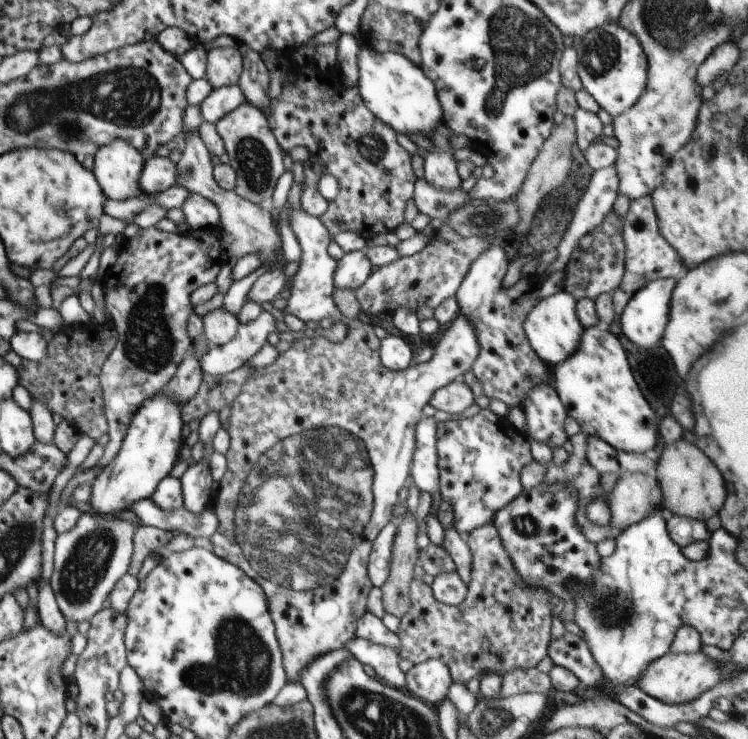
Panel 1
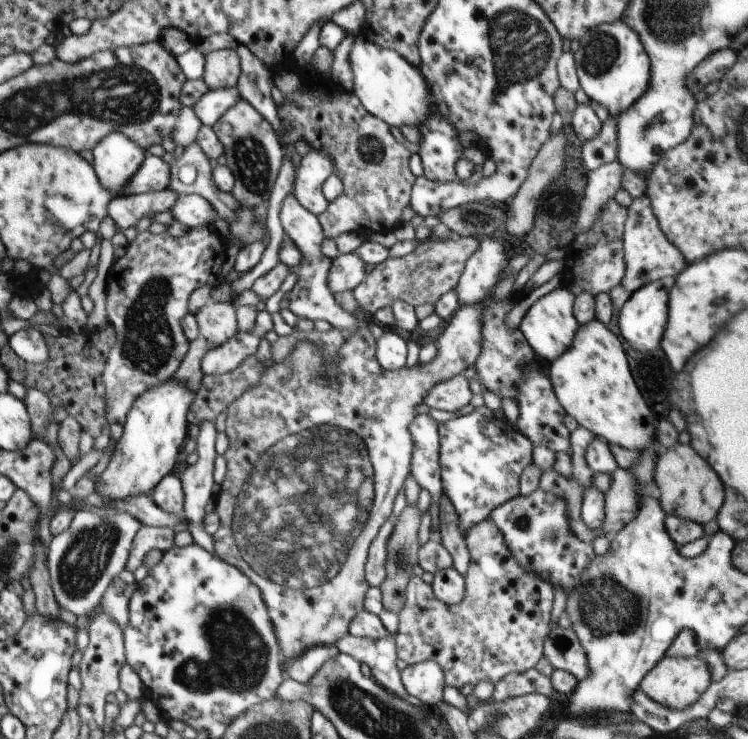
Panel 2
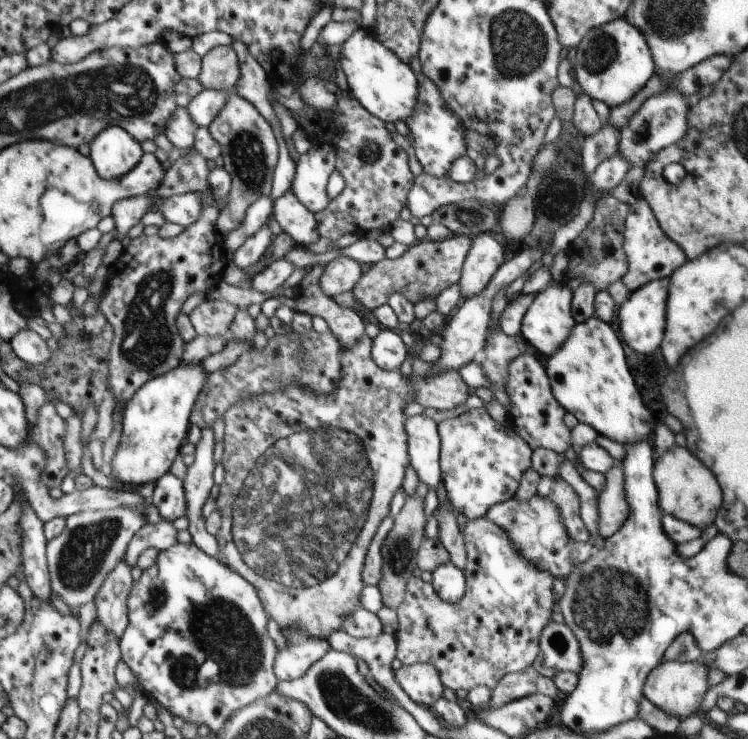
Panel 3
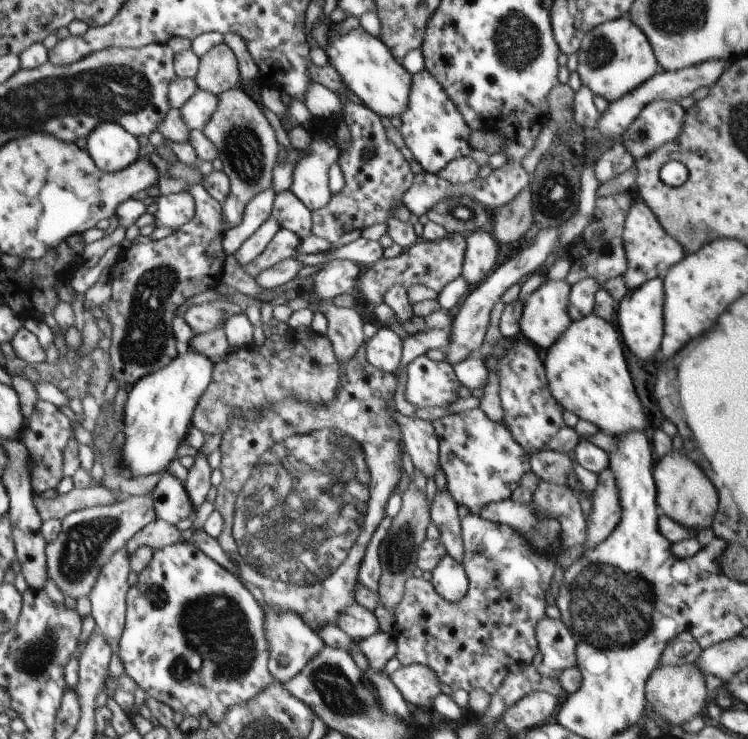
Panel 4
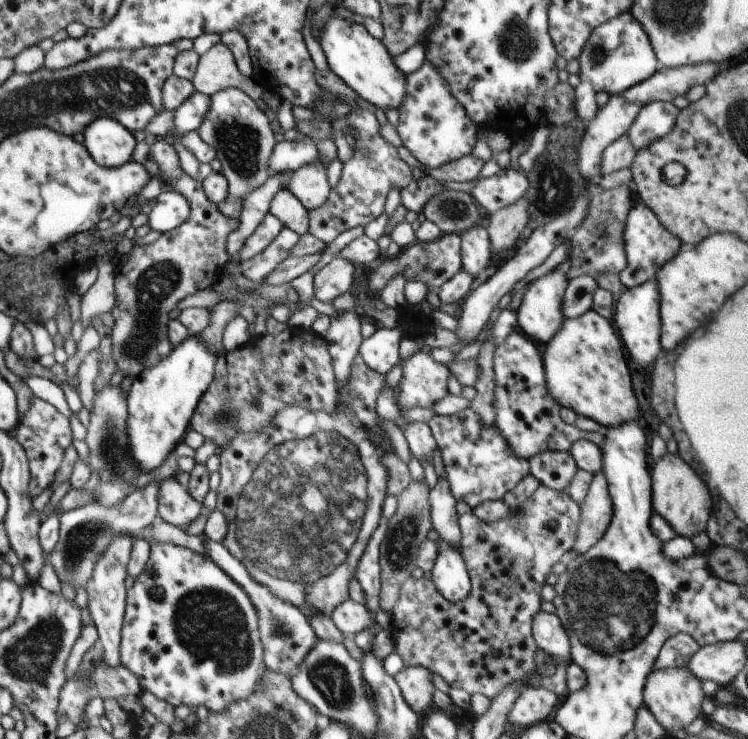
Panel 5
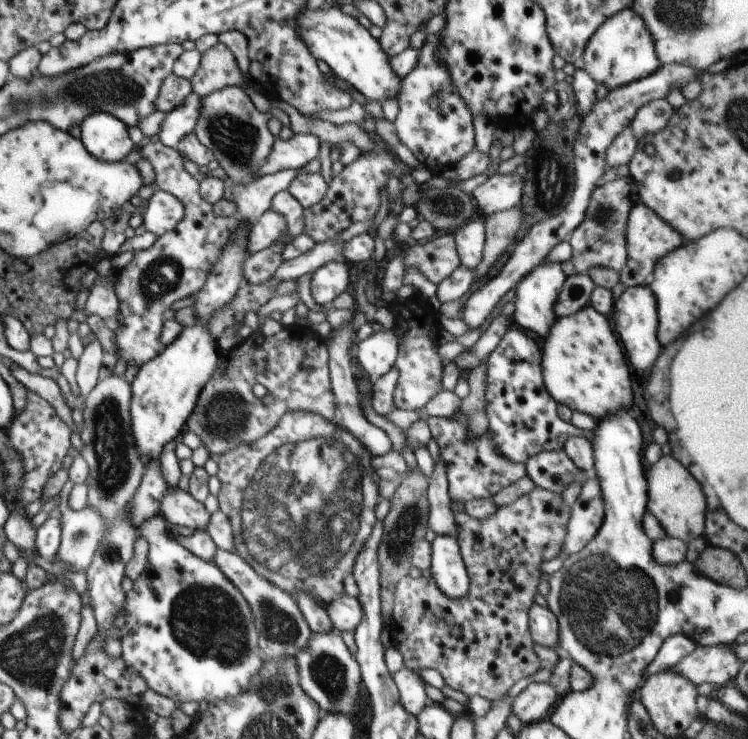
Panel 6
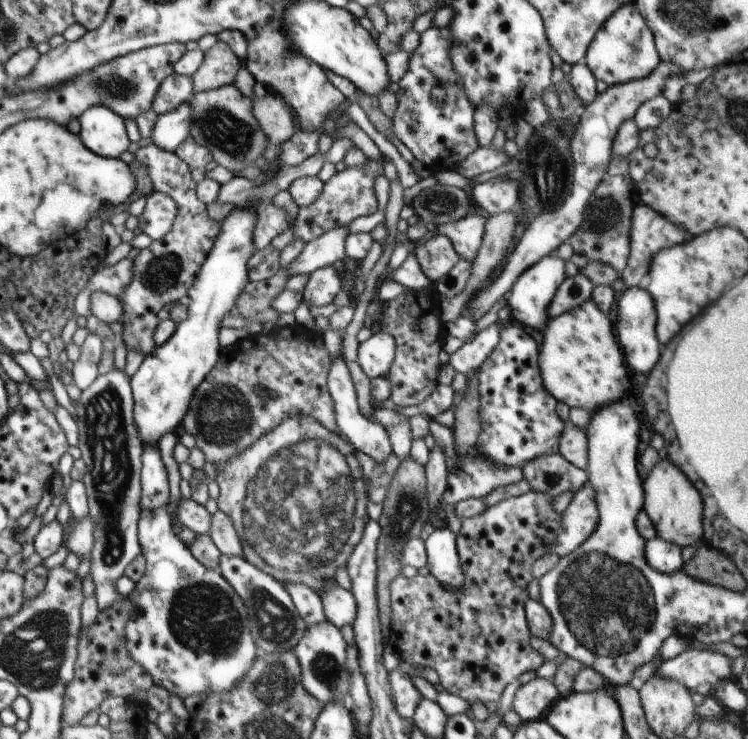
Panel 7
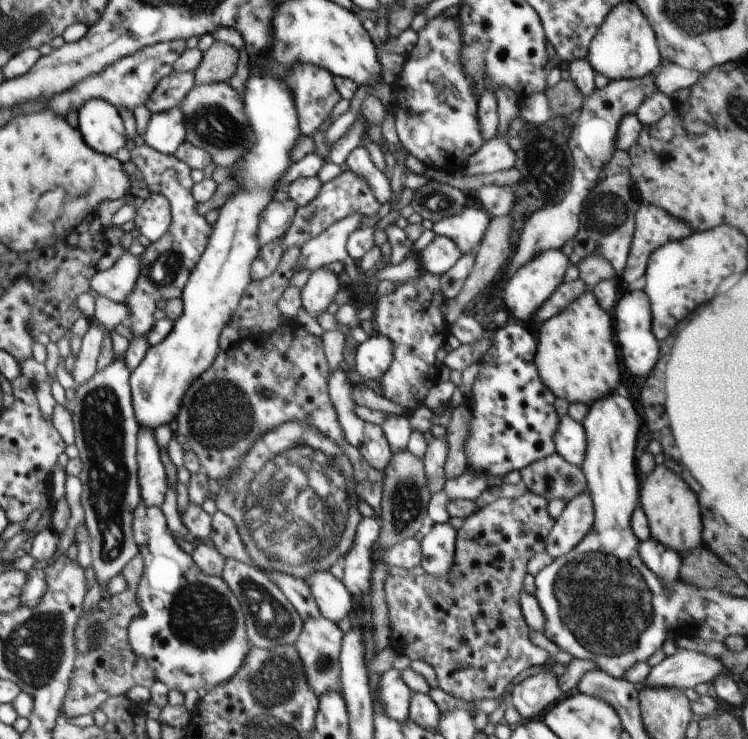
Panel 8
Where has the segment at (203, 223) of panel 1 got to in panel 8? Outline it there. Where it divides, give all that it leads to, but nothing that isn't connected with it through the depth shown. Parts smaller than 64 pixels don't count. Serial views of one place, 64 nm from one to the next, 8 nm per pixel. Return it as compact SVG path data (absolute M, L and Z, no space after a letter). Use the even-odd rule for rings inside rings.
M152 192L136 211L135 228L153 243L169 232L171 220L170 201L163 194Z

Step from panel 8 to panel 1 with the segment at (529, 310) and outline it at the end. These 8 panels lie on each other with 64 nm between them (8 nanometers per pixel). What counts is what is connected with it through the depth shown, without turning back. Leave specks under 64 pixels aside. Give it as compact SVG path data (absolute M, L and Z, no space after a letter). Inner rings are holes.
M562 290L548 298L540 299L523 324L530 346L546 365L556 366L573 355L580 346L585 328L576 312L577 300Z

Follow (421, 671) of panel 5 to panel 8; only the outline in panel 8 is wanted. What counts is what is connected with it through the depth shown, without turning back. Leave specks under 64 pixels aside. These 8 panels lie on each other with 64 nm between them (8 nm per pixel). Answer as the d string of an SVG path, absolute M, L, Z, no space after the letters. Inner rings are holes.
M390 669L381 674L379 683L379 699L386 714L403 723L410 720L409 704L413 690L404 682L401 670Z

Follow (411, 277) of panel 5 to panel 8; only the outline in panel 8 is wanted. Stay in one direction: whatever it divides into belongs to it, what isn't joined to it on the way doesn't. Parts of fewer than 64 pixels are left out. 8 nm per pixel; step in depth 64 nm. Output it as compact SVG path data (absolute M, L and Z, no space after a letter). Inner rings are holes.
M436 235L424 249L419 252L421 266L430 274L442 276L454 266L463 254L451 238Z

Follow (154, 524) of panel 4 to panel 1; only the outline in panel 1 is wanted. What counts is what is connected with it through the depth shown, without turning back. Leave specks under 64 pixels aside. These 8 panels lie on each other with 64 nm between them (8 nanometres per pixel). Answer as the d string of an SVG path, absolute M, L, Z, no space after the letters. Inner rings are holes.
M141 525L133 538L133 554L127 573L138 576L146 557L155 552L164 553L164 547L175 536L172 531L161 530L149 525Z

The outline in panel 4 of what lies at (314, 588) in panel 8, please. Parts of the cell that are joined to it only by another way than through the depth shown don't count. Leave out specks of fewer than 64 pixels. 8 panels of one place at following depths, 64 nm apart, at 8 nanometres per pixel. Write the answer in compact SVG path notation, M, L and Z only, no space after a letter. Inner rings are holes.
M358 603L343 609L336 626L340 627L355 641L365 639L380 631L374 611L360 606Z

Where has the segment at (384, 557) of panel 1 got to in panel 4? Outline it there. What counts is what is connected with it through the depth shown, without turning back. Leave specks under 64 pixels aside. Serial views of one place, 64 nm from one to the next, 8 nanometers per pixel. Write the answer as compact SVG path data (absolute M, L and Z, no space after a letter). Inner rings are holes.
M385 515L382 522L378 525L376 532L372 535L370 542L367 544L363 561L359 568L360 584L377 591L379 580L381 579L381 562L380 562L380 545L388 535L388 529L392 524L393 518Z

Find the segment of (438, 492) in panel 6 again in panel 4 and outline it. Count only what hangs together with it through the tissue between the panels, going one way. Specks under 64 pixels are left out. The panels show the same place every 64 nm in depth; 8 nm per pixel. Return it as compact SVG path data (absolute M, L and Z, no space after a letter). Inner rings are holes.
M445 490L435 494L430 505L431 522L438 527L439 540L445 546L447 554L462 564L464 558L461 520L458 518L457 504L451 494Z

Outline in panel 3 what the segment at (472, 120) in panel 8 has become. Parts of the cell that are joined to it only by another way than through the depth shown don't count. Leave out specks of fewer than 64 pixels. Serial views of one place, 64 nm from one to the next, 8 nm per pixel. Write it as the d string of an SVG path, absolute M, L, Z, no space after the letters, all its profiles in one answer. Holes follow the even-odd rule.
M422 72L417 73L417 79L419 84L417 109L404 121L410 128L410 134L406 137L414 147L414 152L423 166L423 172L433 177L446 177L452 163L457 158L466 155L467 147L462 131L464 128L444 102L436 83Z

